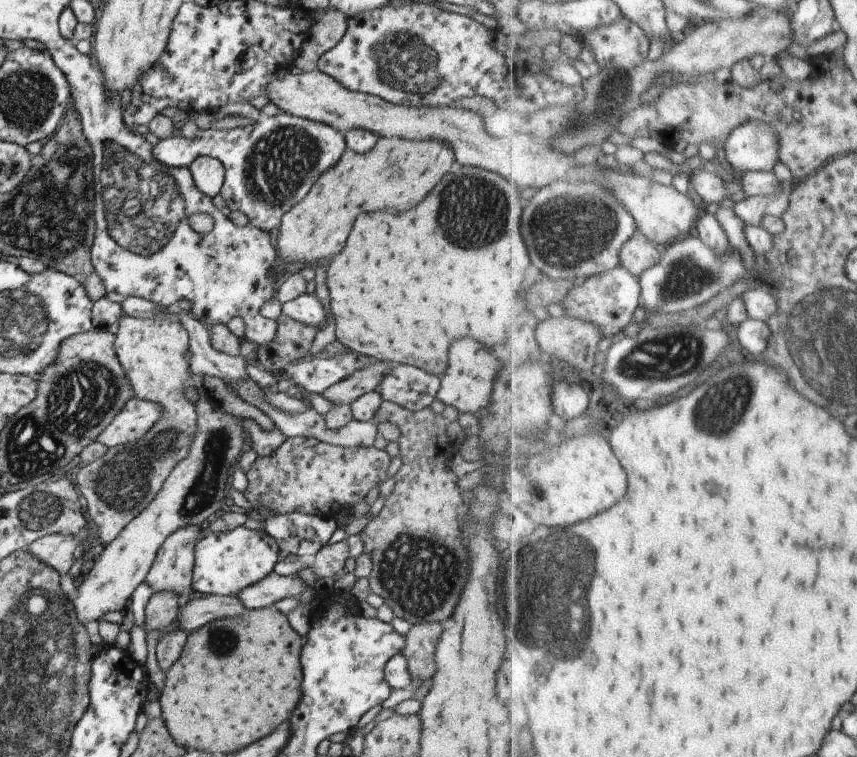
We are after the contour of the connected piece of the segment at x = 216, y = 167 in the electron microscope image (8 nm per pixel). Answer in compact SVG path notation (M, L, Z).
M200 155L188 167L193 184L201 194L213 198L223 189L224 169L213 156Z

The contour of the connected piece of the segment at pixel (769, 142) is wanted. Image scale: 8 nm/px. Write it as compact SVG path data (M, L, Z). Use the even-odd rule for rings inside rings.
M752 120L734 128L723 144L731 167L744 172L773 172L779 162L779 134L763 120Z

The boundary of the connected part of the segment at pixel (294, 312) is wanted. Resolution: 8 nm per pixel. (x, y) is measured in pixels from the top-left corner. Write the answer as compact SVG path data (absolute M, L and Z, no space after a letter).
M306 292L281 305L280 314L317 330L327 326L324 306L313 294Z

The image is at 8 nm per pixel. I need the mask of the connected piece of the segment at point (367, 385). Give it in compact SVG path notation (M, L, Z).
M372 360L367 368L355 370L345 380L329 386L322 393L322 396L331 402L332 407L343 404L350 405L363 394L374 391L375 386L379 384L379 380L383 380L383 376L389 372L390 366L391 364Z

